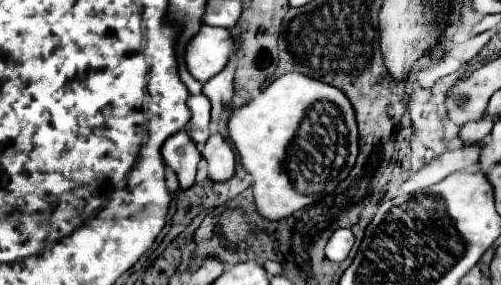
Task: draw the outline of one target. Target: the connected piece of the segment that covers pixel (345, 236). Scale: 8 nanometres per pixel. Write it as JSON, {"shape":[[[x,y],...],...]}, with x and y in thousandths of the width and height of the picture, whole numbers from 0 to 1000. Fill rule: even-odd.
{"shape":[[[673,804],[661,825],[661,839],[657,839],[653,867],[649,867],[653,909],[661,909],[669,923],[689,916],[693,895],[697,895],[697,881],[701,881],[701,867],[705,867],[705,846],[709,846],[709,832],[705,832],[701,804]]]}

